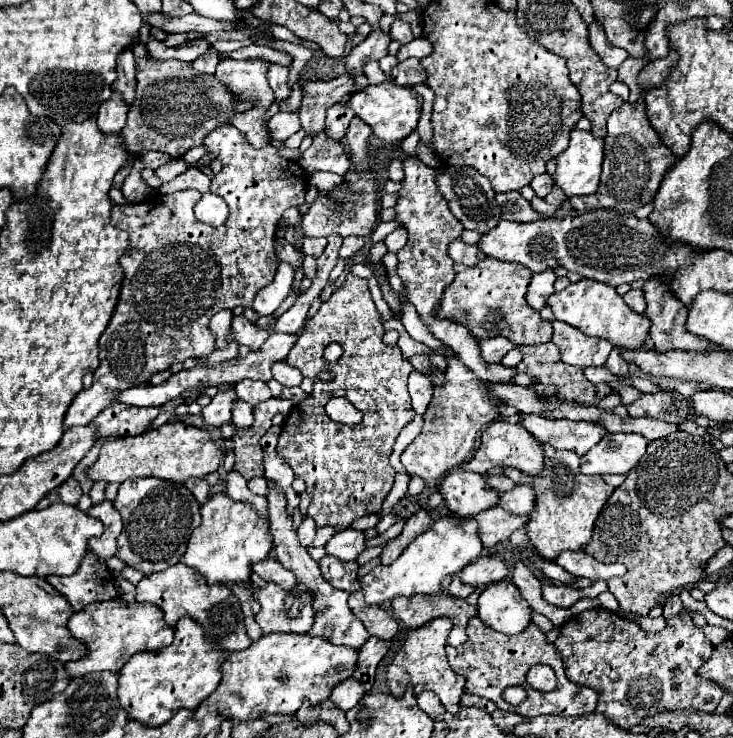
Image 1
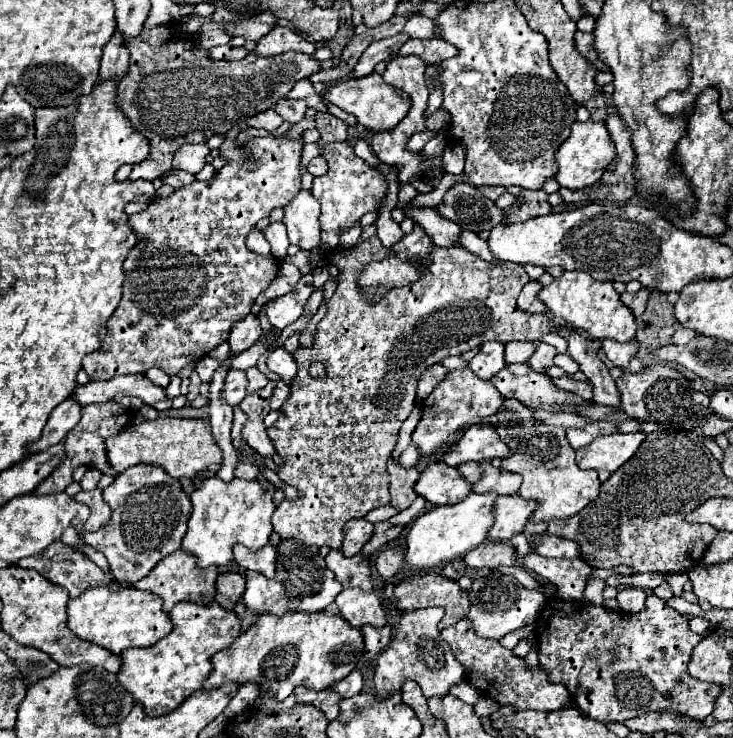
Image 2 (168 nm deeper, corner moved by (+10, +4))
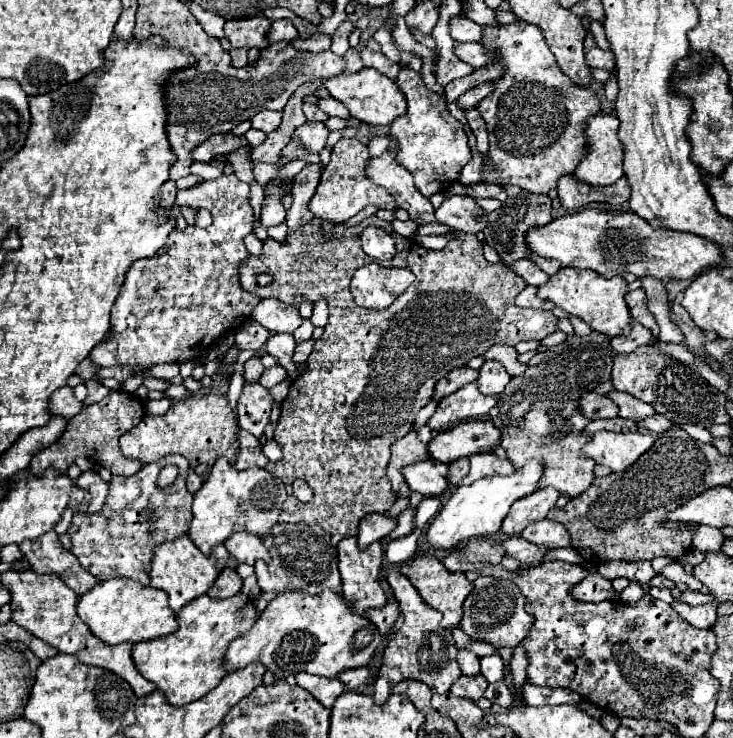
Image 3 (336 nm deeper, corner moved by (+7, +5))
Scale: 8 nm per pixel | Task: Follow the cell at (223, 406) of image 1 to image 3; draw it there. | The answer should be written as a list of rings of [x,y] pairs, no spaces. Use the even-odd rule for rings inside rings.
[[[255,355],[255,357],[251,357],[247,363],[245,363],[245,381],[257,381],[259,379],[259,375],[263,373],[263,363],[261,363],[261,357],[259,355]]]

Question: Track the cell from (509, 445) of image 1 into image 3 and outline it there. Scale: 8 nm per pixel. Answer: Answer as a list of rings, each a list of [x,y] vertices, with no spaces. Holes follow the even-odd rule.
[[[467,421],[437,433],[427,443],[427,453],[435,461],[453,463],[459,457],[491,453],[499,443],[501,431],[491,421]]]

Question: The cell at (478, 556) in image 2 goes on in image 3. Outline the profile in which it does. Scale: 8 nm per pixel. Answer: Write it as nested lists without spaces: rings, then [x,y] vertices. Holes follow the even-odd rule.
[[[509,537],[503,541],[505,547],[505,555],[515,557],[521,565],[539,565],[545,555],[551,551],[549,547],[541,547],[541,545],[533,545],[523,537]]]

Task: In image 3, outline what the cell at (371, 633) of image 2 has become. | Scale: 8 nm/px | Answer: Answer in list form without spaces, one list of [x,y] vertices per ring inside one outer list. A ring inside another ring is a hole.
[[[391,599],[381,609],[367,609],[365,615],[377,625],[377,629],[381,631],[381,635],[385,635],[389,629],[393,629],[393,625],[395,625],[395,621],[399,617],[399,607],[397,607],[397,601]]]

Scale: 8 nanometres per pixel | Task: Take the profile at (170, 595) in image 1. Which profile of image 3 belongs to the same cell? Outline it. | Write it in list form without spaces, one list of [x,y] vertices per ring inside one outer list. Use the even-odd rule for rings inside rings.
[[[187,535],[177,537],[173,541],[165,541],[159,547],[155,547],[155,551],[153,551],[151,571],[149,571],[151,585],[167,591],[169,605],[177,613],[177,611],[181,611],[181,607],[185,603],[193,601],[195,597],[205,595],[209,591],[209,587],[213,585],[213,581],[225,567],[227,559],[229,559],[229,553],[225,551],[225,545],[215,545],[211,555],[203,555]]]

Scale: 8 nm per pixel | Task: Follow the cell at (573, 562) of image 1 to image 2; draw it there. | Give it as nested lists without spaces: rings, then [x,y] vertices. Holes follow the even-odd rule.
[[[542,534],[540,540],[536,542],[536,554],[544,558],[578,558],[580,548],[572,540]]]

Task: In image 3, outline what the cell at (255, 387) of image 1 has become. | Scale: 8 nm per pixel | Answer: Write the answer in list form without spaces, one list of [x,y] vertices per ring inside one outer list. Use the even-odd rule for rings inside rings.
[[[277,365],[277,367],[271,367],[271,369],[265,369],[263,371],[263,375],[261,375],[261,379],[259,379],[259,383],[263,385],[263,387],[267,387],[267,389],[271,389],[273,385],[277,385],[277,383],[281,383],[283,379],[287,377],[287,371],[281,367],[281,365]]]

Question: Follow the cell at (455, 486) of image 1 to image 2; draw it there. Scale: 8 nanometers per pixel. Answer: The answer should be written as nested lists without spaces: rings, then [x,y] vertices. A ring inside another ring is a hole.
[[[430,462],[416,482],[416,494],[436,506],[456,504],[472,492],[472,484],[464,480],[458,468],[444,462]]]

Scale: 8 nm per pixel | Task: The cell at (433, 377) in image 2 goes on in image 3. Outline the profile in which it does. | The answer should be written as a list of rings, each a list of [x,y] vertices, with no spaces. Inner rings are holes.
[[[459,367],[459,369],[451,371],[451,375],[443,377],[443,379],[437,383],[433,399],[441,401],[443,397],[451,395],[453,391],[457,391],[457,389],[465,387],[467,383],[473,383],[473,381],[477,381],[477,377],[479,377],[479,371],[475,371],[475,369],[471,369],[471,367]]]

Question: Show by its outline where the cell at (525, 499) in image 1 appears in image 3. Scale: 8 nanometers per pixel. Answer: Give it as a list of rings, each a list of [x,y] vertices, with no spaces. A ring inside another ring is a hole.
[[[477,453],[471,455],[469,459],[471,459],[471,469],[467,477],[459,481],[459,485],[471,485],[473,481],[487,475],[511,475],[511,471],[515,471],[509,459],[499,459],[495,453]]]

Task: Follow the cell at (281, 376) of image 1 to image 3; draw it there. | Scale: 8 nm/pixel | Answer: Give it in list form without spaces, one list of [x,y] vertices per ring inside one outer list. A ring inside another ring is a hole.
[[[289,333],[271,335],[269,341],[265,343],[265,351],[281,361],[281,365],[287,369],[287,373],[292,379],[296,379],[299,376],[296,365],[293,365],[293,361],[291,361],[293,351],[295,351],[293,335],[289,335]]]

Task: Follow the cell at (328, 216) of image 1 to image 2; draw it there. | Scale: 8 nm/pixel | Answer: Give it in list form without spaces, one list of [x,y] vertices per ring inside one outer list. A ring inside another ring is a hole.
[[[338,142],[338,144],[328,146],[328,150],[324,152],[324,158],[328,162],[328,174],[314,178],[310,192],[322,204],[320,248],[332,250],[338,246],[342,232],[352,228],[366,212],[374,212],[378,208],[378,202],[384,196],[388,184],[386,184],[386,178],[376,168],[372,168],[368,162],[358,158],[354,154],[352,146],[346,142]]]

